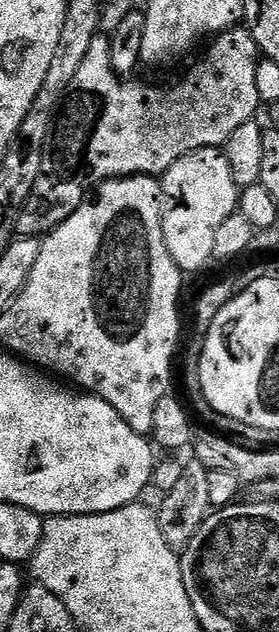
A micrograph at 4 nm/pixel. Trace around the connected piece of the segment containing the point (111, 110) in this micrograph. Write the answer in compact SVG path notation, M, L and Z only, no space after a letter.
M236 25L230 27L228 31L223 31L220 35L214 36L210 40L211 48L184 73L183 79L179 79L176 83L167 83L164 87L158 87L155 83L138 83L138 78L123 77L115 74L113 69L113 61L111 60L111 41L110 38L100 37L93 41L89 54L85 57L85 61L81 61L81 69L77 69L77 73L73 76L73 82L69 84L69 89L63 94L63 102L59 104L59 114L55 117L55 122L51 124L51 136L43 145L43 164L41 165L41 174L37 177L37 181L31 190L31 196L27 198L27 204L24 205L19 213L19 221L17 231L23 237L43 237L55 230L63 222L71 216L83 200L91 194L92 190L104 183L106 179L121 179L128 175L149 175L152 177L162 177L166 171L172 167L178 159L185 157L189 153L193 153L197 149L205 149L206 147L222 148L229 141L229 137L233 137L233 133L241 125L252 122L256 118L255 110L261 107L259 94L257 93L257 60L260 58L261 52L259 46L253 41L251 32L246 26Z

